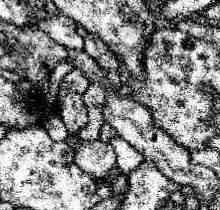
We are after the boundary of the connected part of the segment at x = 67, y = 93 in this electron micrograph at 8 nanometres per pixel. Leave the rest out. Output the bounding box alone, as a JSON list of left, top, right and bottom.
[57,70,89,134]

